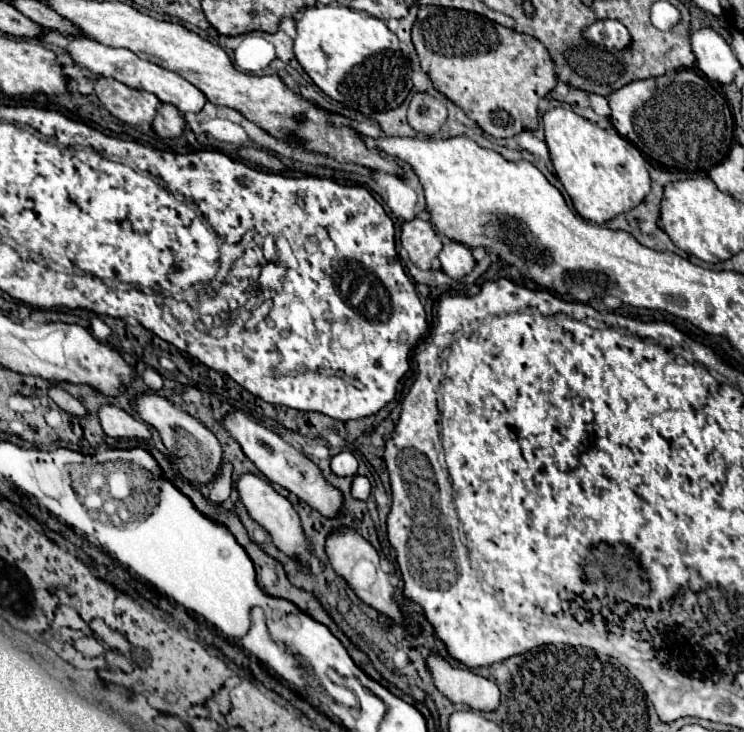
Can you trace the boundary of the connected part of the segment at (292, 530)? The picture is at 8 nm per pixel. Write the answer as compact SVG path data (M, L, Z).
M252 472L240 474L240 478L238 478L238 482L236 482L236 490L238 490L238 496L240 496L242 504L246 506L248 514L250 514L260 526L264 526L264 528L270 532L274 544L276 544L282 552L286 552L288 556L300 558L300 564L308 564L308 562L312 560L312 556L310 556L310 552L308 552L308 540L306 540L306 536L304 536L304 532L302 532L302 526L300 526L300 518L298 518L294 506L290 504L290 500L288 500L286 496L278 494L278 492L274 490L274 486L272 486L264 476L256 476L256 474L252 474Z

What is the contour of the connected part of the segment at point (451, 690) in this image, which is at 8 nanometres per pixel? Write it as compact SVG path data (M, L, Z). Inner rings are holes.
M438 652L426 658L428 672L434 686L454 704L466 704L474 710L496 710L500 704L500 690L494 680L476 674L470 668L456 668Z

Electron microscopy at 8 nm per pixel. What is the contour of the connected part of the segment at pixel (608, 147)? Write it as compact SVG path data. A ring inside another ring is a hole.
M570 108L548 110L542 116L542 124L554 170L584 220L604 224L636 208L646 198L651 189L647 161L618 132L602 130Z

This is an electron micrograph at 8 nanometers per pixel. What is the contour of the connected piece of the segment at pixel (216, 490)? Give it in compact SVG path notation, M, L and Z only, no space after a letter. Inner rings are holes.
M222 464L222 468L220 468L220 474L218 474L218 482L214 482L212 484L212 488L210 488L210 500L212 502L216 502L216 504L220 504L220 502L224 502L228 496L230 496L230 492L232 492L232 464Z

